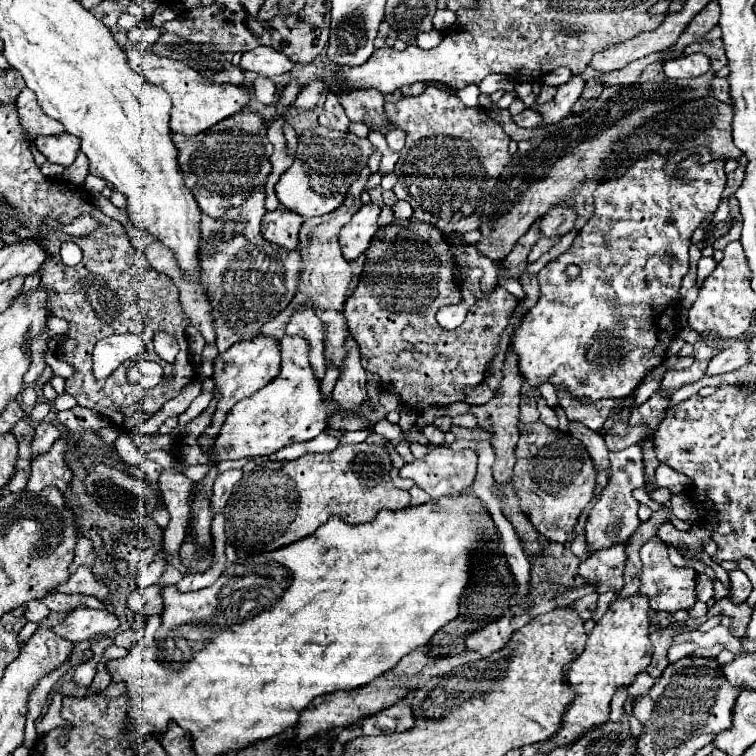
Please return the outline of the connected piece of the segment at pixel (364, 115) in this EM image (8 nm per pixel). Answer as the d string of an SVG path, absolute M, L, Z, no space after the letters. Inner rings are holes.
M348 90L342 96L342 106L352 122L362 122L370 130L386 130L390 120L384 112L384 96L378 90Z

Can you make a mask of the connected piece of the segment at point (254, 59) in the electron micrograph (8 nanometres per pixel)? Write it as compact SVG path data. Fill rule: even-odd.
M258 46L258 48L242 54L240 68L256 72L256 74L266 76L266 78L274 78L274 76L280 76L284 72L290 72L294 68L294 64L284 54L276 52L274 48Z

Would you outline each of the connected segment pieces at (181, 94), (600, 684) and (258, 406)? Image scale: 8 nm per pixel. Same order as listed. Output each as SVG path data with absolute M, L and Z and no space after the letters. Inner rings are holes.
M128 44L128 46L124 46L124 54L128 56L128 64L134 72L146 76L146 80L150 80L150 84L162 86L162 90L166 90L170 94L170 98L172 98L170 130L172 132L180 132L186 136L200 134L200 132L208 130L210 126L214 126L216 122L240 112L250 102L244 86L208 84L194 68L190 68L178 60L148 52L146 44Z
M636 592L628 598L616 598L606 616L596 622L592 634L588 636L584 652L570 664L564 666L564 678L574 684L576 698L564 714L564 726L556 738L540 748L540 752L552 752L558 746L570 746L576 738L584 736L590 728L608 722L610 718L610 698L622 684L632 684L638 672L644 672L652 660L654 646L650 642L650 604Z
M284 336L280 340L280 352L280 374L270 384L230 408L226 422L214 440L216 460L264 456L278 452L282 446L316 438L324 432L328 416L338 410L338 402L334 398L324 398L322 394L322 380L314 376L314 370L308 362L306 340L300 336Z

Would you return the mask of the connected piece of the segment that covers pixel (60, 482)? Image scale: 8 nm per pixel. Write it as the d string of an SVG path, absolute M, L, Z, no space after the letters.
M64 438L56 440L46 454L38 454L32 460L32 476L28 480L30 492L40 492L46 486L56 486L62 492L68 488L72 480L72 472L64 462L64 454L68 450L68 442Z

